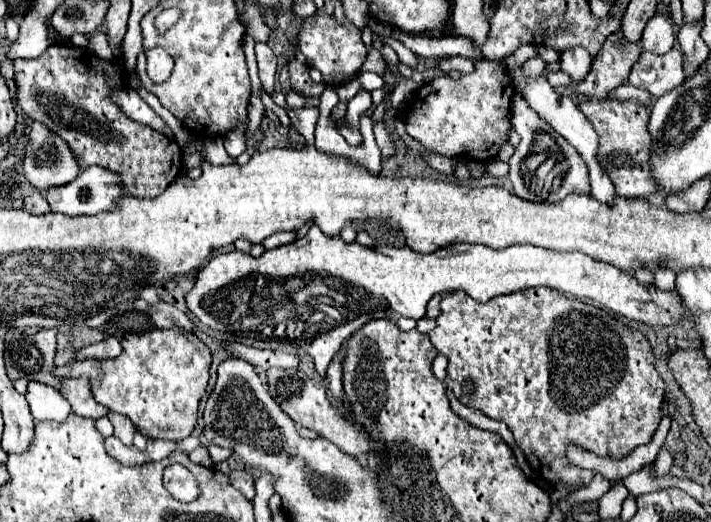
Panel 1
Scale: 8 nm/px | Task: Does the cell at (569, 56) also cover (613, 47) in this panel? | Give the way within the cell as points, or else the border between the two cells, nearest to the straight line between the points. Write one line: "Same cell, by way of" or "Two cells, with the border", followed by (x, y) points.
Two cells, with the border (560, 71), (565, 72), (572, 82), (581, 82), (588, 75), (588, 72), (590, 72), (591, 70), (593, 57)

